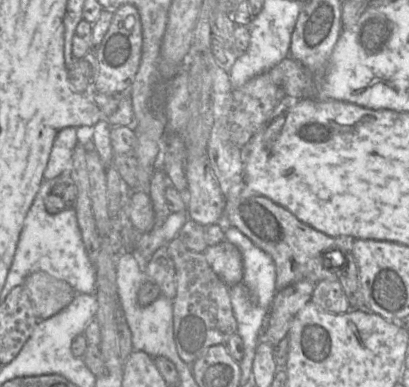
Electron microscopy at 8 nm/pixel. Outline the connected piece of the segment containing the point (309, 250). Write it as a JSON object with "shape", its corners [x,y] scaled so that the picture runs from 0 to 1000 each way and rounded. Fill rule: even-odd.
{"shape":[[[601,475],[577,509],[553,512],[548,563],[560,581],[589,597],[665,667],[675,693],[675,757],[736,724],[770,736],[790,724],[826,724],[846,656],[863,641],[863,615],[809,612],[763,589],[726,566],[707,543],[623,496]],[[807,661],[824,661],[834,674],[814,698],[792,690],[792,674],[802,680]]]}

